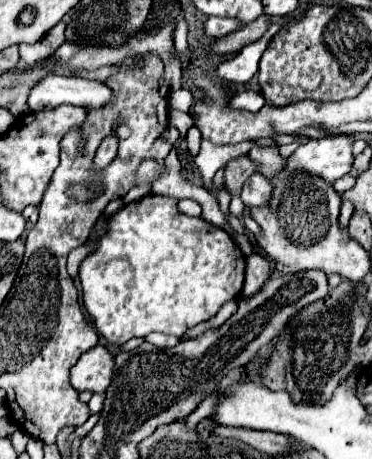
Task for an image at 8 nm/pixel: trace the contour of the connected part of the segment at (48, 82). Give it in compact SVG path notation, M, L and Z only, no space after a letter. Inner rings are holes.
M48 75L38 81L28 97L30 111L54 109L60 105L76 105L84 109L98 109L110 103L114 91L102 81L82 79L82 77L62 77Z

